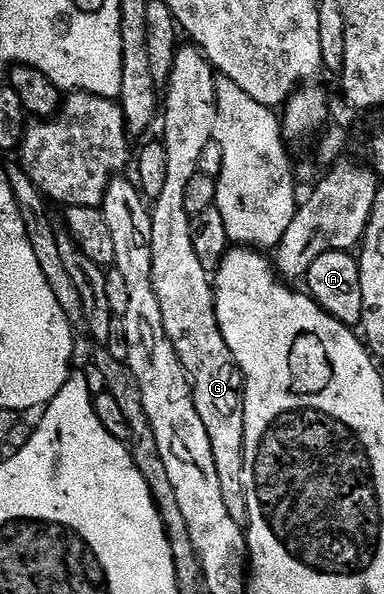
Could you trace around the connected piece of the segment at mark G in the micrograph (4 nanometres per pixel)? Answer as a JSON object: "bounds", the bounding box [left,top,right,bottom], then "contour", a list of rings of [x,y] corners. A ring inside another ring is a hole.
{"bounds":[151,43,249,527],"contour":[[[192,43],[180,46],[175,55],[175,63],[171,68],[168,84],[163,89],[163,121],[165,117],[165,137],[163,144],[167,151],[167,180],[163,192],[152,202],[151,212],[151,261],[153,286],[155,295],[159,295],[159,311],[163,311],[163,327],[167,327],[167,335],[189,372],[189,380],[193,382],[193,398],[195,411],[199,411],[199,419],[203,419],[203,427],[207,427],[207,439],[211,439],[211,455],[215,455],[215,471],[219,471],[219,488],[223,490],[223,503],[231,519],[242,527],[249,524],[249,508],[247,507],[247,487],[243,487],[243,463],[245,462],[245,377],[237,361],[231,355],[231,347],[227,347],[227,339],[223,339],[223,331],[219,331],[217,322],[217,303],[215,285],[211,275],[203,271],[199,259],[195,256],[195,246],[191,243],[191,223],[193,218],[187,211],[187,183],[195,179],[199,171],[199,155],[203,155],[203,147],[211,143],[215,131],[215,115],[217,114],[217,79],[218,74],[205,54]]]}

